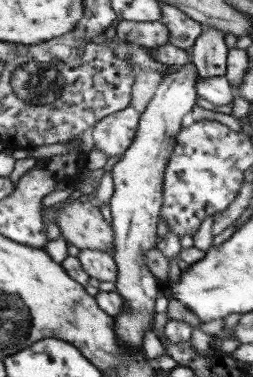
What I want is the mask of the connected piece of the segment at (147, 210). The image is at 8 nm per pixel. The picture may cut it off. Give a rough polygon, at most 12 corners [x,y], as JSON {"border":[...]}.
{"border":[[193,60],[163,77],[111,171],[121,343],[144,353],[158,278],[146,264]]}

